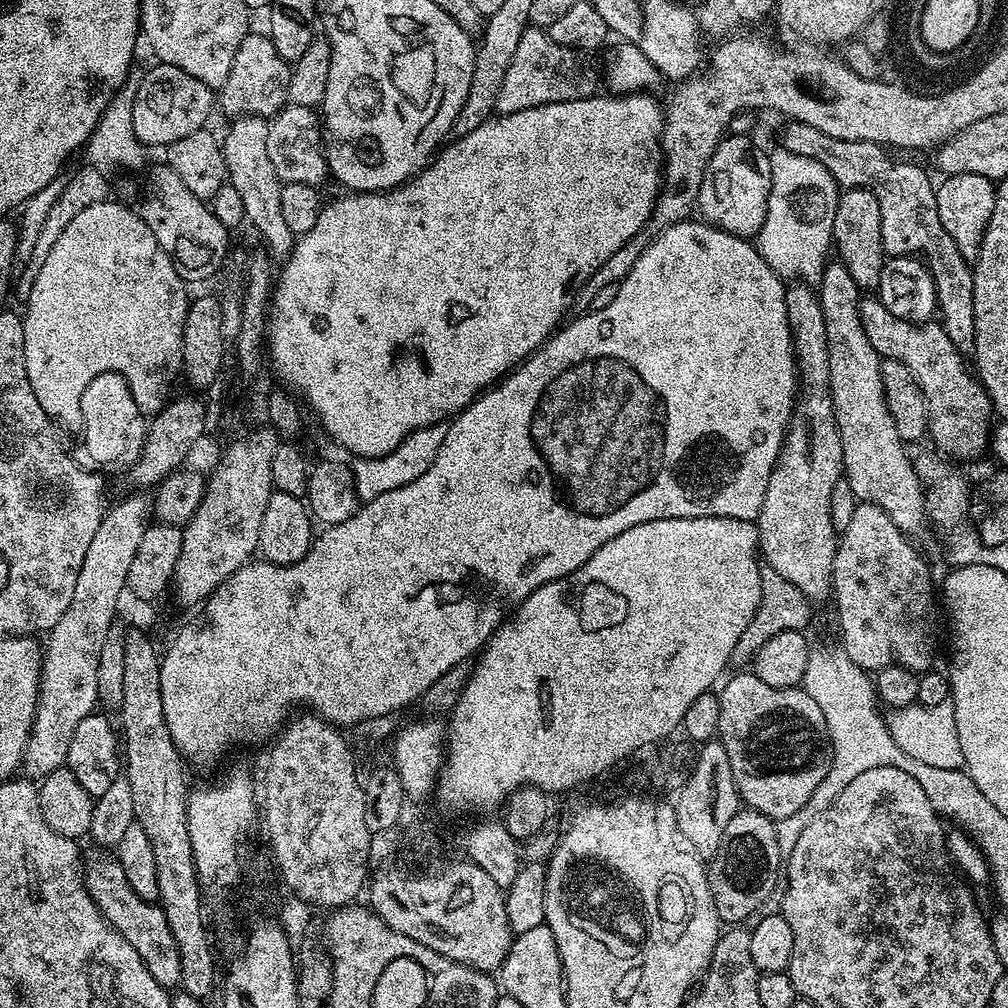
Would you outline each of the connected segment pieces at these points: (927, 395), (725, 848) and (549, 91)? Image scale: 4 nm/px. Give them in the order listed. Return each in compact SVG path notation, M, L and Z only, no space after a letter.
M865 295L859 306L863 330L881 359L896 360L912 373L921 388L928 414L928 434L948 456L964 460L980 455L990 444L994 409L979 379L968 372L967 359L948 338L941 323L898 318L883 299Z
M741 808L730 820L720 852L710 862L708 881L721 923L736 926L771 897L782 868L775 823L768 816Z
M528 26L502 80L495 111L500 114L514 114L530 110L534 106L574 102L597 95L599 88L596 87L599 84L601 87L602 72L599 67L592 65L592 60L591 55L579 52L577 48L567 48L554 42L545 29Z

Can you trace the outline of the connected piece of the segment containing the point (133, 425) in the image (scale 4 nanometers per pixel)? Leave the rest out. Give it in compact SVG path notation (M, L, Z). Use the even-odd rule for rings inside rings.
M117 372L98 374L82 390L80 399L80 424L84 428L82 443L91 448L92 456L101 463L101 469L121 468L127 470L142 454L148 440L146 414L134 402L134 394L126 378Z

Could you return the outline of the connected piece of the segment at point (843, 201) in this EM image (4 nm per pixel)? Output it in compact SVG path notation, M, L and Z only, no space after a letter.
M854 187L839 193L832 227L834 248L840 251L839 263L850 270L850 278L861 290L876 290L881 287L886 255L882 242L882 215L879 213L879 198L871 187Z

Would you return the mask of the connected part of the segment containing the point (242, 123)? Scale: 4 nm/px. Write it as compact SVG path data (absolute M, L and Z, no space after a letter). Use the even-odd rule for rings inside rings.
M246 115L235 117L229 124L231 125L221 139L227 181L242 195L245 219L262 236L261 241L267 247L271 259L283 261L291 255L296 237L283 221L282 182L277 178L268 152L269 121L262 116Z

